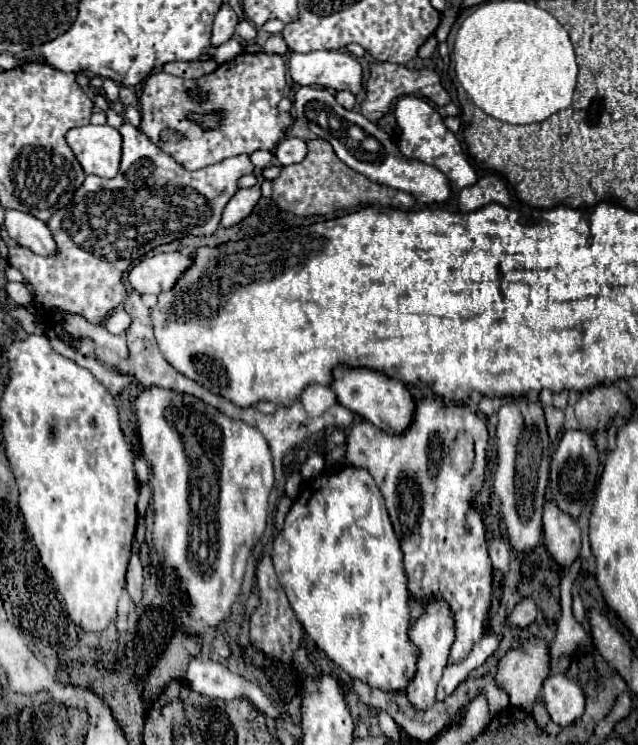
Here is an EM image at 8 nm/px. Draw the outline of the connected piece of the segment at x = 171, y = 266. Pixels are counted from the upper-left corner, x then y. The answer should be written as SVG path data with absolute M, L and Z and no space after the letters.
M162 252L140 260L128 272L128 284L140 294L160 294L176 284L188 264L192 264L192 260L180 252Z

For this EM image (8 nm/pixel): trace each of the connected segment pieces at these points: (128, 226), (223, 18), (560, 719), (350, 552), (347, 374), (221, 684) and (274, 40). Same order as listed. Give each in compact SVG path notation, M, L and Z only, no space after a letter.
M124 122L118 128L122 136L122 166L116 178L102 180L100 176L86 176L84 184L74 194L72 202L56 212L52 220L48 222L48 228L52 230L56 242L58 242L58 254L56 256L36 256L34 252L14 246L10 248L8 264L18 268L24 274L26 284L34 292L34 300L42 304L46 310L58 308L68 310L84 316L92 324L102 324L112 308L116 308L124 296L126 288L122 284L122 274L128 270L134 262L134 258L140 258L144 252L150 252L152 248L160 244L174 242L182 238L184 234L194 236L210 236L216 232L220 224L220 216L228 200L238 190L236 182L240 176L250 174L254 170L254 164L248 156L234 156L220 164L206 166L196 172L184 170L172 156L156 148L148 136L140 130L136 130L130 122Z
M228 2L222 4L212 25L213 30L210 39L212 46L219 46L228 41L235 33L236 24L238 24L236 12L230 8Z
M552 674L544 682L544 704L556 724L568 726L582 716L584 694L582 688L564 674Z
M346 466L344 470L326 476L318 484L312 482L304 492L294 500L286 514L284 528L272 542L276 574L292 610L318 648L322 648L326 656L352 678L358 678L372 688L404 692L408 676L416 670L416 648L412 648L412 642L408 640L412 598L406 588L402 552L386 514L384 498L372 474L366 468L354 466Z
M338 366L334 370L334 382L332 382L330 388L336 392L342 406L350 408L352 412L356 412L358 416L362 416L364 420L372 422L376 428L380 428L388 434L404 432L414 418L416 404L414 404L410 390L400 380L388 378L380 372L374 372L374 370L368 370L368 368Z
M192 658L188 672L184 676L188 686L200 694L206 694L210 698L220 698L220 700L234 700L234 698L248 698L266 716L278 718L280 712L278 708L264 696L260 686L244 680L242 676L234 674L228 670L226 664L216 662L216 660L202 660L202 658Z
M278 34L269 37L269 39L263 47L263 50L264 52L269 54L282 55L286 53L289 50L289 48L286 42L284 41L283 37L280 34Z

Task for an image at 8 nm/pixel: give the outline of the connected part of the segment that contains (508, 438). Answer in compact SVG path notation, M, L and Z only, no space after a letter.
M502 404L498 410L498 468L494 474L494 494L500 498L500 516L508 532L508 542L516 552L530 552L542 542L542 506L550 468L550 438L540 404Z

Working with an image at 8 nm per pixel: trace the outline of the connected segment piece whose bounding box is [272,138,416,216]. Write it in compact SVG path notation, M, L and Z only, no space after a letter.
M308 140L308 156L294 166L284 166L282 174L272 180L272 198L282 208L296 216L330 216L336 210L350 210L358 204L368 206L368 202L378 202L382 206L410 210L416 206L416 198L408 192L376 184L366 176L348 168L324 140Z

